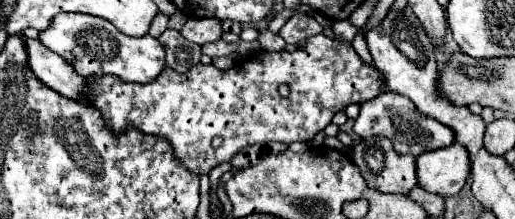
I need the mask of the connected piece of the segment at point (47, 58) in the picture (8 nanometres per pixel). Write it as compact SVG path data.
M25 39L27 41L27 53L33 73L53 91L81 101L81 93L85 93L85 77L73 73L73 67L69 67L63 57L57 53L51 53L47 47L41 45L39 39Z

